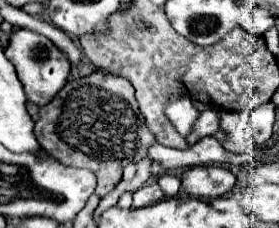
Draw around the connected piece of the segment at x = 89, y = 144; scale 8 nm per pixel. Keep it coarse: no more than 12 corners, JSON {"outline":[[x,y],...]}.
{"outline":[[124,77],[26,103],[38,143],[98,197],[156,143]]}

